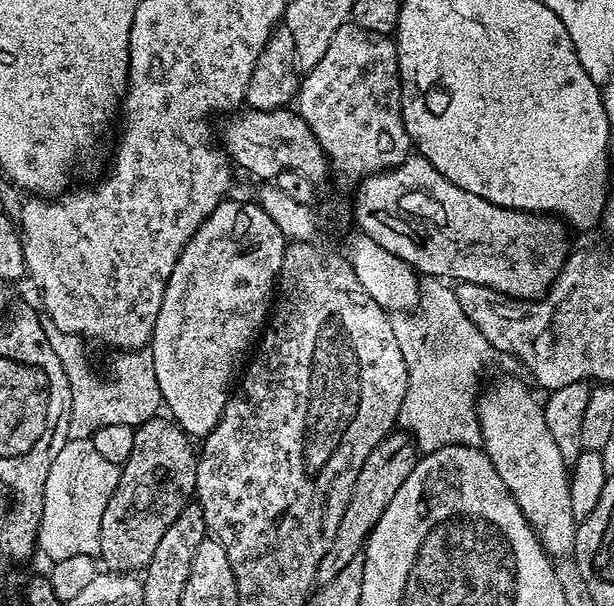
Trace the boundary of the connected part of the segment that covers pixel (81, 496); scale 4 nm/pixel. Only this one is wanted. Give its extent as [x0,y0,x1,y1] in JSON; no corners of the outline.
[37,441,120,561]

